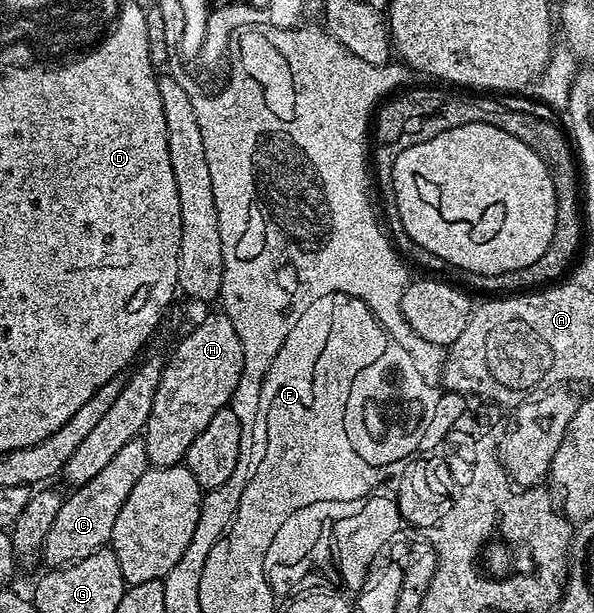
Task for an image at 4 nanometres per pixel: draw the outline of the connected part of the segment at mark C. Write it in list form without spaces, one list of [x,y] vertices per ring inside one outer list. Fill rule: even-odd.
[[[142,436],[129,439],[129,443],[125,443],[125,447],[121,447],[121,451],[117,451],[117,455],[113,455],[113,460],[99,474],[93,475],[93,479],[89,479],[89,483],[78,486],[72,492],[75,494],[64,500],[61,511],[57,511],[57,515],[53,519],[53,527],[49,527],[49,535],[43,544],[42,560],[48,561],[46,563],[48,566],[62,567],[85,559],[96,553],[98,549],[104,548],[111,540],[113,523],[117,523],[117,515],[121,511],[125,499],[129,499],[129,491],[133,491],[137,479],[141,479],[141,475],[145,475],[147,468],[149,468],[149,462],[147,460],[146,440]]]

